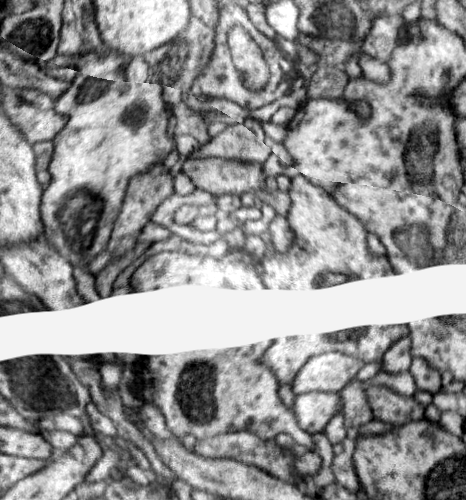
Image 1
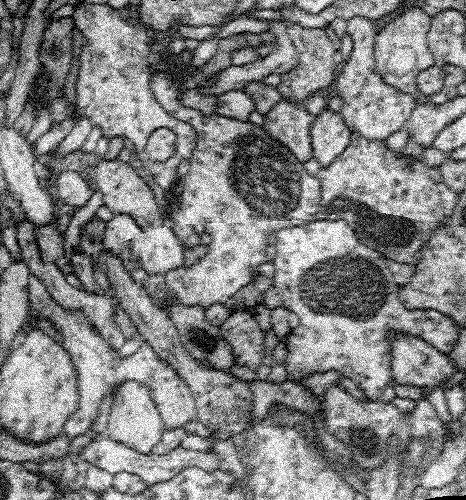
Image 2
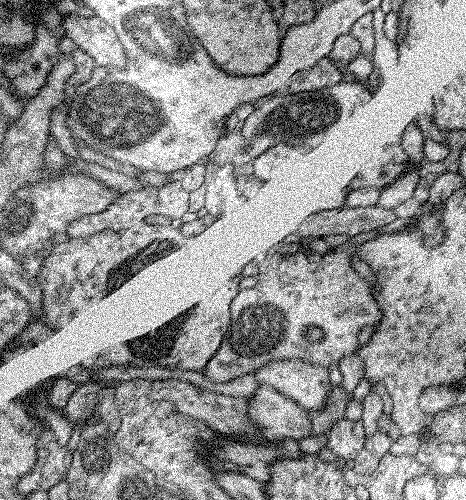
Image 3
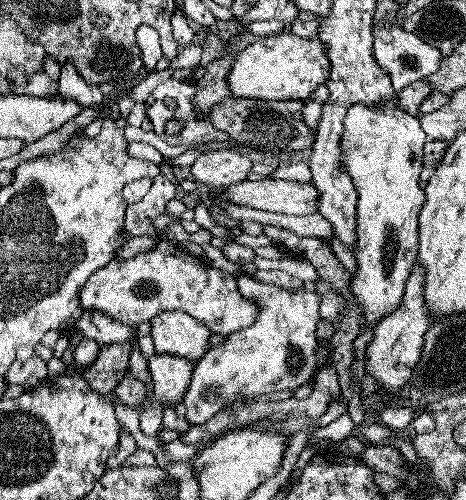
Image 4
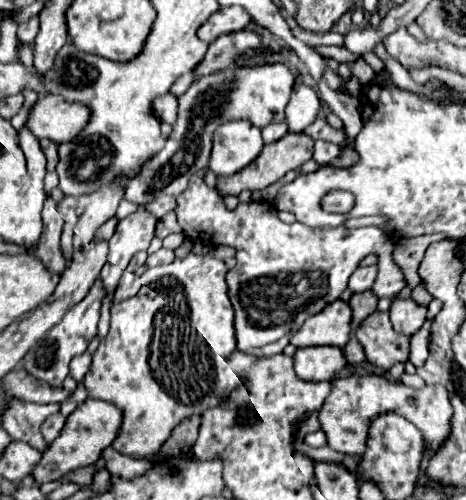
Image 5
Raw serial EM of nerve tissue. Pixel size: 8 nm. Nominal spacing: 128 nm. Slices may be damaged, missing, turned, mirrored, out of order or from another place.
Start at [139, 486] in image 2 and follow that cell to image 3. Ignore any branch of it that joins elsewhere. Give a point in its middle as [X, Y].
[68, 4]

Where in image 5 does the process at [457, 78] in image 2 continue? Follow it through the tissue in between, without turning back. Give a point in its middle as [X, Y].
[396, 447]

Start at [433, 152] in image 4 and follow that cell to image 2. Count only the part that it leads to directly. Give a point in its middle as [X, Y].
[172, 438]

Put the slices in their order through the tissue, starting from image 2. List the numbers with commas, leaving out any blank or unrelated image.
2, 5, 3, 1, 4

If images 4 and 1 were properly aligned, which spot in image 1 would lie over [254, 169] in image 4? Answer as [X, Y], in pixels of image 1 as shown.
[216, 144]

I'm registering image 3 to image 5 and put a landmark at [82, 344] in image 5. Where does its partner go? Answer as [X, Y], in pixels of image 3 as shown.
[40, 231]

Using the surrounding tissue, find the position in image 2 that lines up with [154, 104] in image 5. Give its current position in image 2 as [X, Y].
[125, 335]

